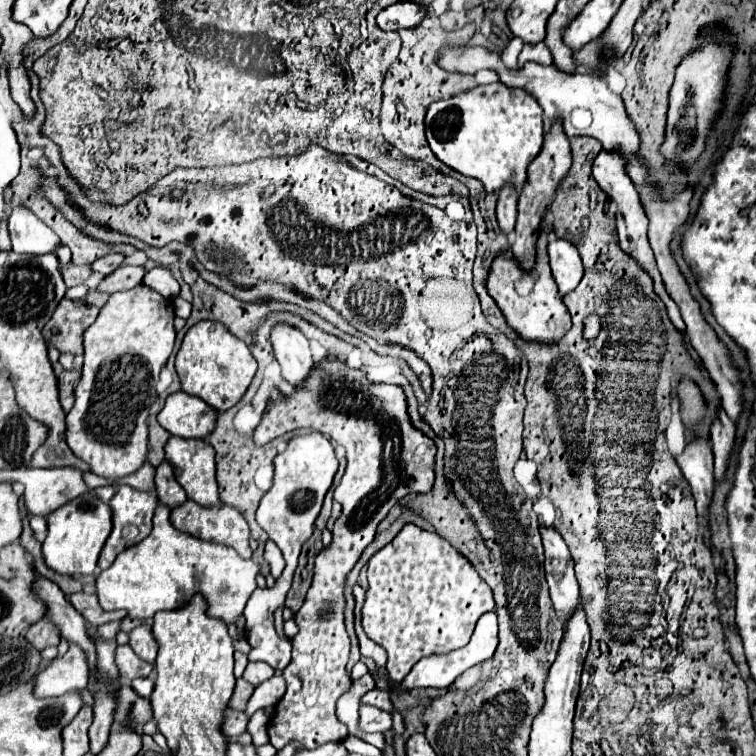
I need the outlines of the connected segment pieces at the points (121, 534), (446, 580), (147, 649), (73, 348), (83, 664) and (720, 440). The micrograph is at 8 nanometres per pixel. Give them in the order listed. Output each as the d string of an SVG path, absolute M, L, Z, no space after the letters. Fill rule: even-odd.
M121 485L115 493L115 497L109 501L111 509L113 509L113 531L101 551L101 557L99 557L99 569L107 569L113 565L115 557L125 551L127 547L131 545L137 545L139 541L143 541L149 533L151 533L151 519L153 519L153 513L155 513L155 507L157 507L157 495L155 491L139 491L139 489L133 489L129 485Z
M405 525L401 533L369 559L369 589L361 623L369 639L387 651L387 673L401 683L411 667L429 655L465 647L477 619L495 609L491 587L447 539Z
M139 625L135 627L131 633L129 633L129 645L133 647L133 651L149 661L149 663L155 663L155 657L157 657L157 641L155 641L155 635L151 631L149 625Z
M63 299L49 323L43 327L43 335L47 343L57 347L61 353L83 355L83 333L95 323L97 315L99 309L85 301L79 301L77 305L69 299ZM75 307L79 307L79 313L75 313Z
M69 645L63 657L57 657L45 671L35 677L37 697L59 697L71 689L85 689L89 665L79 645Z
M721 409L719 415L715 415L713 423L711 423L711 443L713 443L713 455L715 455L715 477L719 481L723 479L725 467L727 467L727 457L731 453L733 441L735 441L735 423Z

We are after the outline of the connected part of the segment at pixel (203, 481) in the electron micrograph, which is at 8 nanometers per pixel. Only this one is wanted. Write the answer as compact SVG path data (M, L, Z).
M171 437L165 445L165 461L173 465L175 478L179 485L187 491L187 497L199 505L217 505L217 481L215 481L215 451L209 443L201 439L181 439Z

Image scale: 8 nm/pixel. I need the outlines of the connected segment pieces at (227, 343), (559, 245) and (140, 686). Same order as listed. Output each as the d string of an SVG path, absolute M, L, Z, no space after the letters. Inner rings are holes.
M201 321L195 323L181 343L177 353L177 373L181 379L181 387L185 393L201 397L207 405L217 411L231 409L241 401L247 387L253 381L257 371L257 363L249 351L249 347L237 339L223 323L217 321Z
M553 239L549 243L549 263L551 263L553 279L559 287L559 295L563 297L563 295L571 293L583 277L581 257L579 257L575 245L571 245L569 241L563 241L563 239Z
M145 677L145 679L133 679L131 681L131 687L135 689L135 693L139 697L149 697L151 695L151 689L153 689L153 677Z

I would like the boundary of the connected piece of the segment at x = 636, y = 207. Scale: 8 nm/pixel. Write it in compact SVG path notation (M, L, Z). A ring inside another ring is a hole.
M599 153L595 163L593 163L593 177L597 179L601 191L607 195L609 201L615 203L617 211L615 211L615 231L617 231L617 239L619 239L619 247L635 259L635 263L651 277L653 281L653 291L655 295L665 303L667 307L667 315L671 319L671 323L675 325L675 329L685 337L685 323L679 315L679 307L675 305L675 301L667 295L665 291L665 285L661 281L661 275L657 271L657 265L655 265L655 257L651 253L651 247L649 247L649 241L647 241L647 217L643 213L643 207L639 203L639 195L635 191L635 187L631 185L631 179L627 179L627 171L625 171L625 161L619 157L619 153Z

